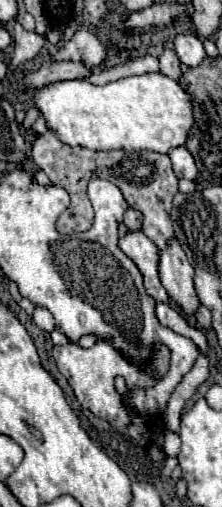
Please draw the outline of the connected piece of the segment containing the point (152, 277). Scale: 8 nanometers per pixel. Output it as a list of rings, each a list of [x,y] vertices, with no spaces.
[[[138,230],[138,232],[128,232],[124,238],[120,238],[118,246],[140,268],[148,294],[156,302],[168,302],[168,294],[160,284],[160,276],[158,276],[160,254],[156,244]]]

